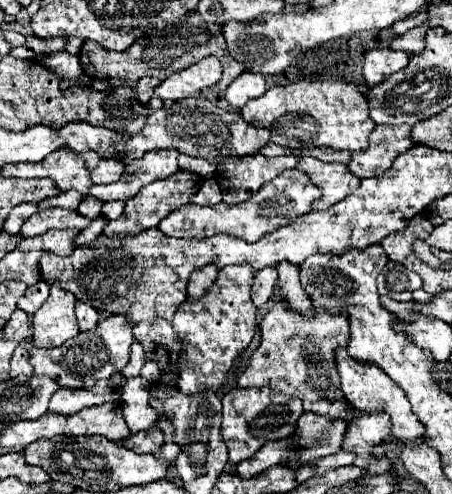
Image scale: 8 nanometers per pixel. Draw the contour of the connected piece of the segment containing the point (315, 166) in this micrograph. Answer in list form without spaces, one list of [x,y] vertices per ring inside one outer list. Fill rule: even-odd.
[[[300,156],[296,168],[308,174],[312,184],[320,190],[320,198],[312,202],[312,210],[330,208],[360,186],[360,178],[354,178],[350,170],[346,170],[346,164],[328,164],[318,158]]]

